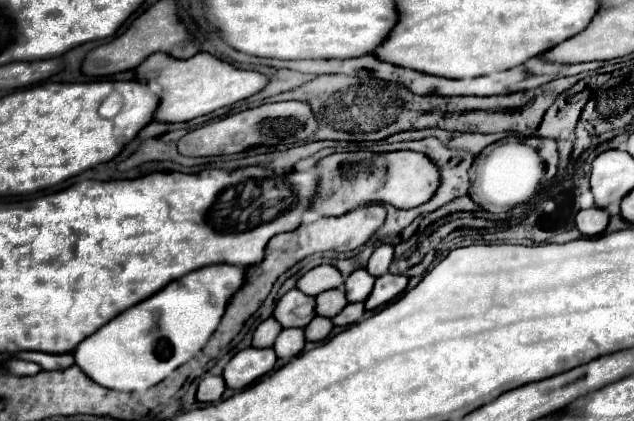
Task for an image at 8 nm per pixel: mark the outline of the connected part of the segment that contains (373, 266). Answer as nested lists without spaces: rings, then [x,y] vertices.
[[[380,245],[380,247],[372,253],[372,257],[370,257],[370,261],[368,261],[368,271],[370,271],[374,277],[384,275],[384,273],[388,271],[388,265],[390,265],[392,257],[394,257],[394,247],[392,247],[392,245]]]

